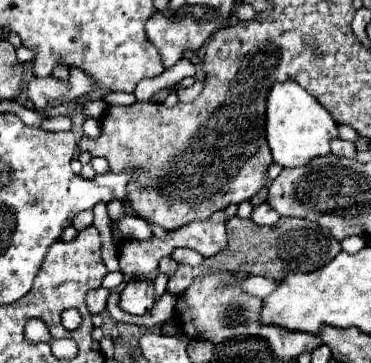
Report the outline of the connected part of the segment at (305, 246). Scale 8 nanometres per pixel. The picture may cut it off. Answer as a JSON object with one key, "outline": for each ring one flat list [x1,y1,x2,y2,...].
{"outline":[[231,217,225,223,227,227,227,247,219,251,219,255,207,257,201,265,195,269,179,269,169,277,167,291,171,295,179,295,179,291,185,291,191,279,205,273,215,271,245,271,249,275,263,275,275,281,285,279,289,273,309,273,323,265,327,265,335,255,341,251,341,245,331,233,323,227,315,227,315,223,305,219,293,219,293,217,281,217,277,225,273,227,259,227,251,223,251,219]]}

